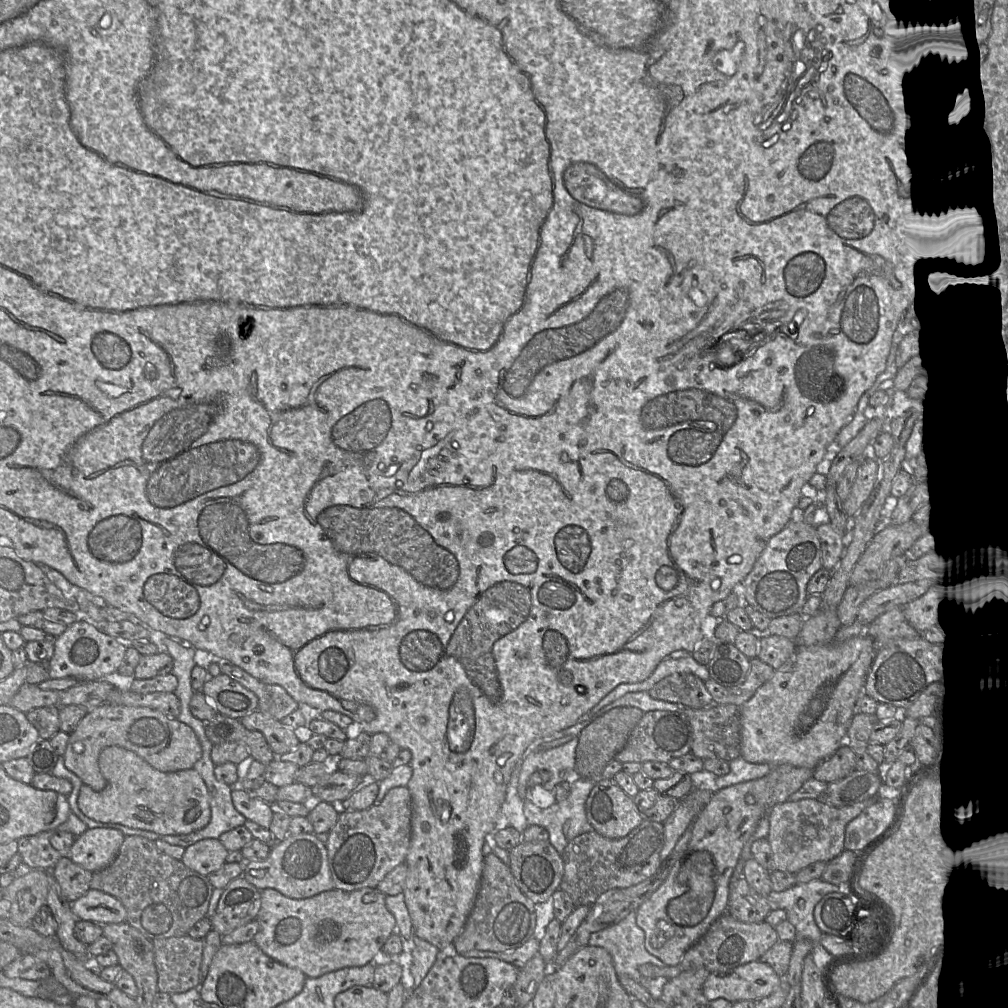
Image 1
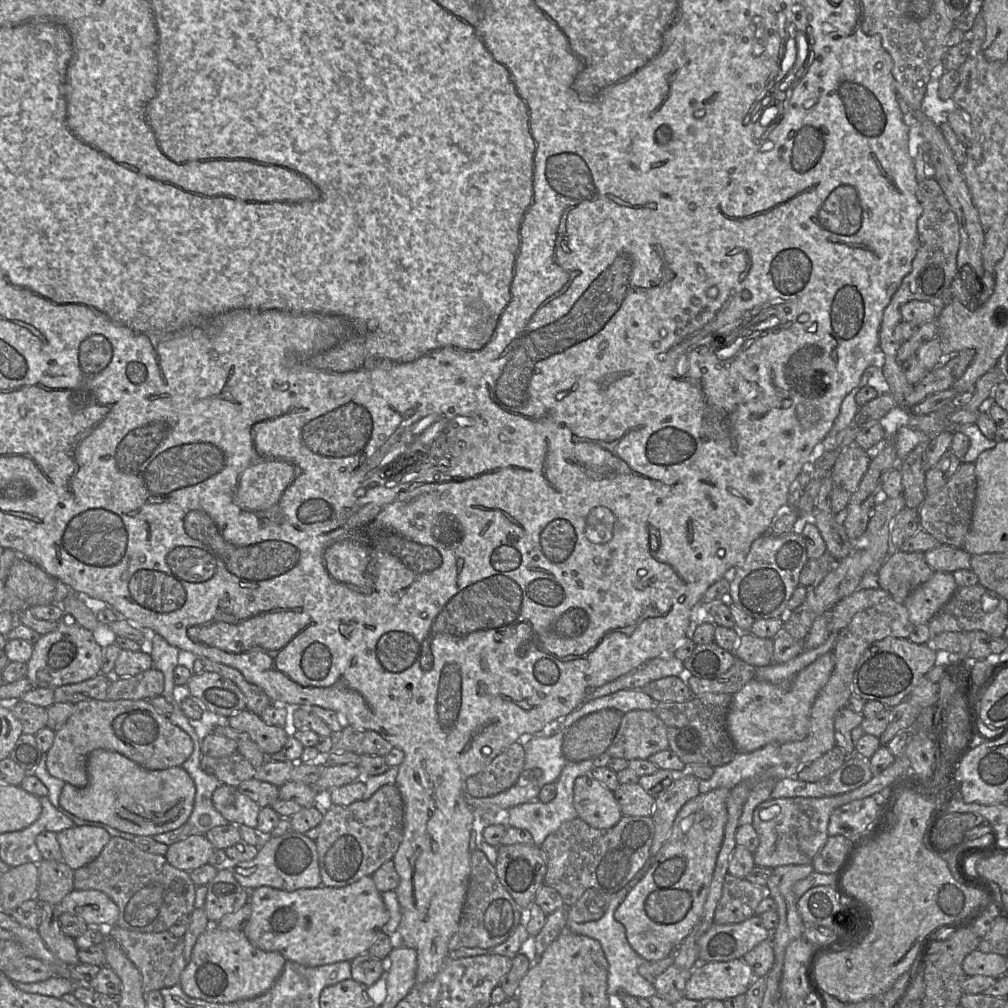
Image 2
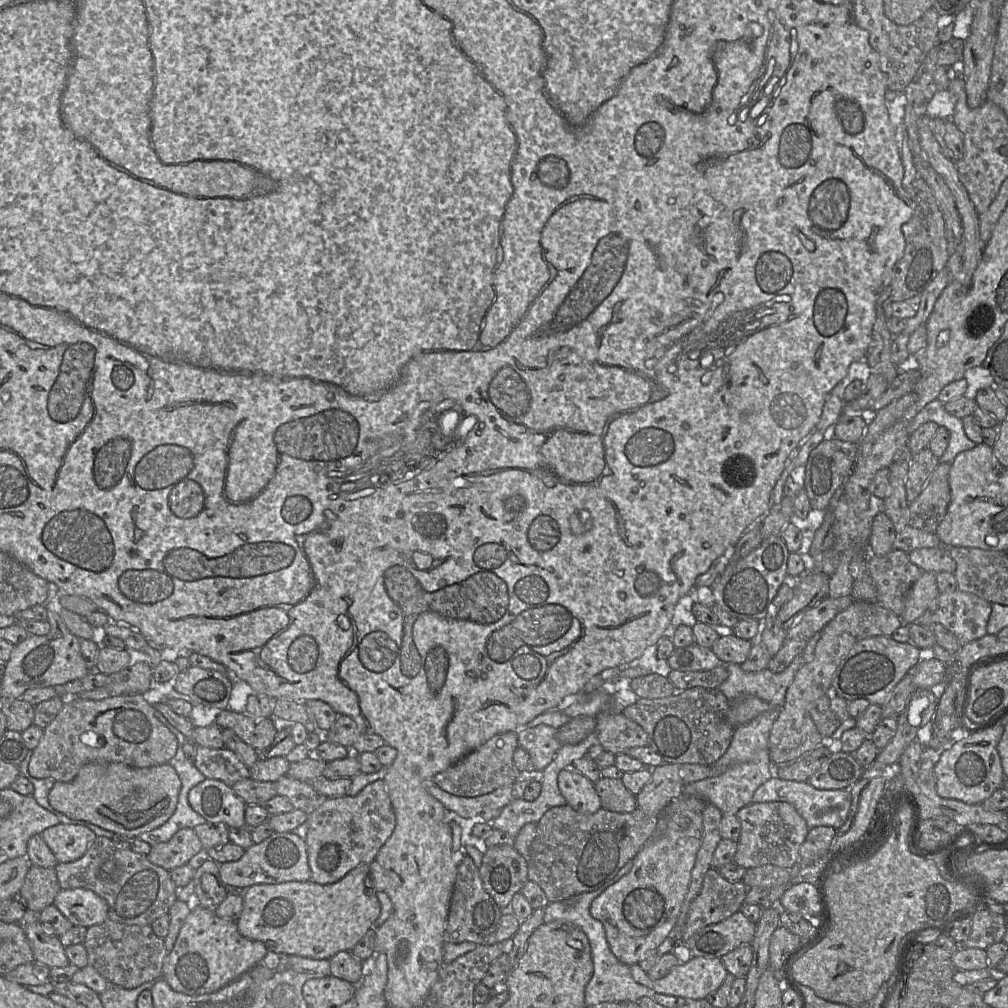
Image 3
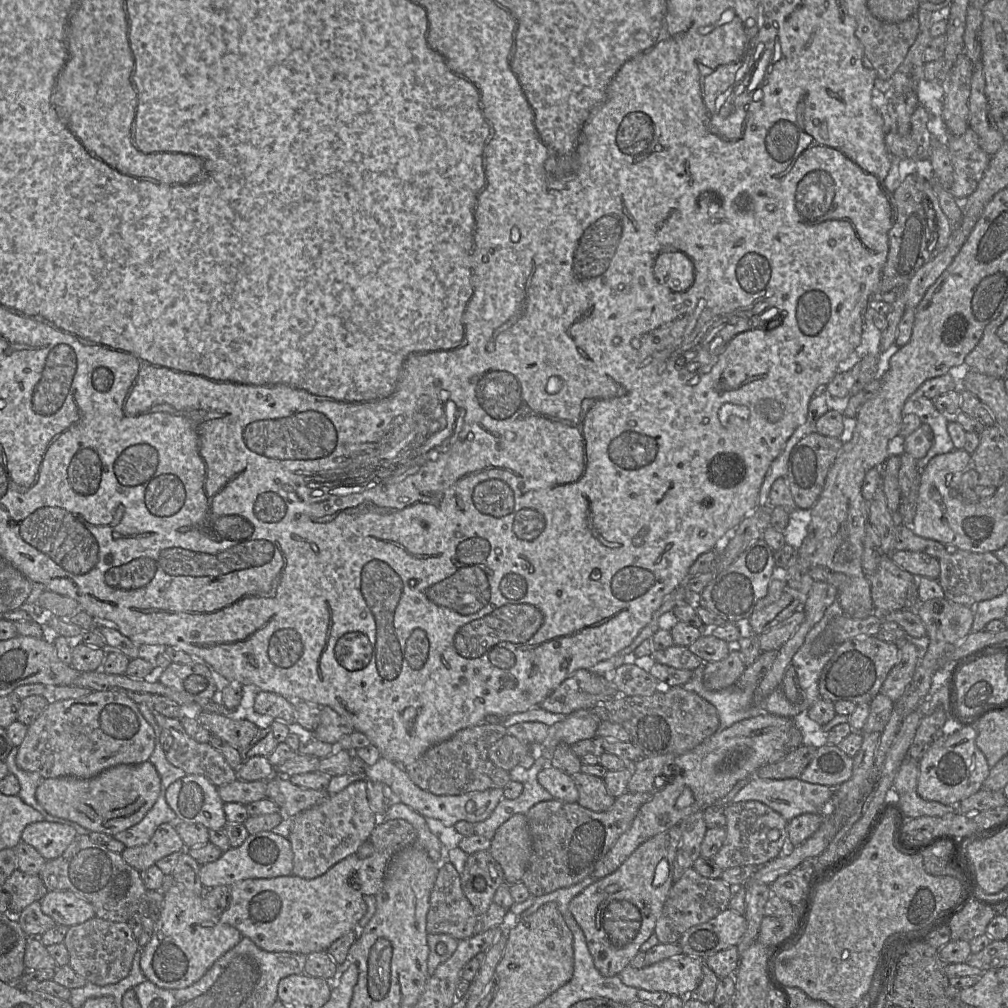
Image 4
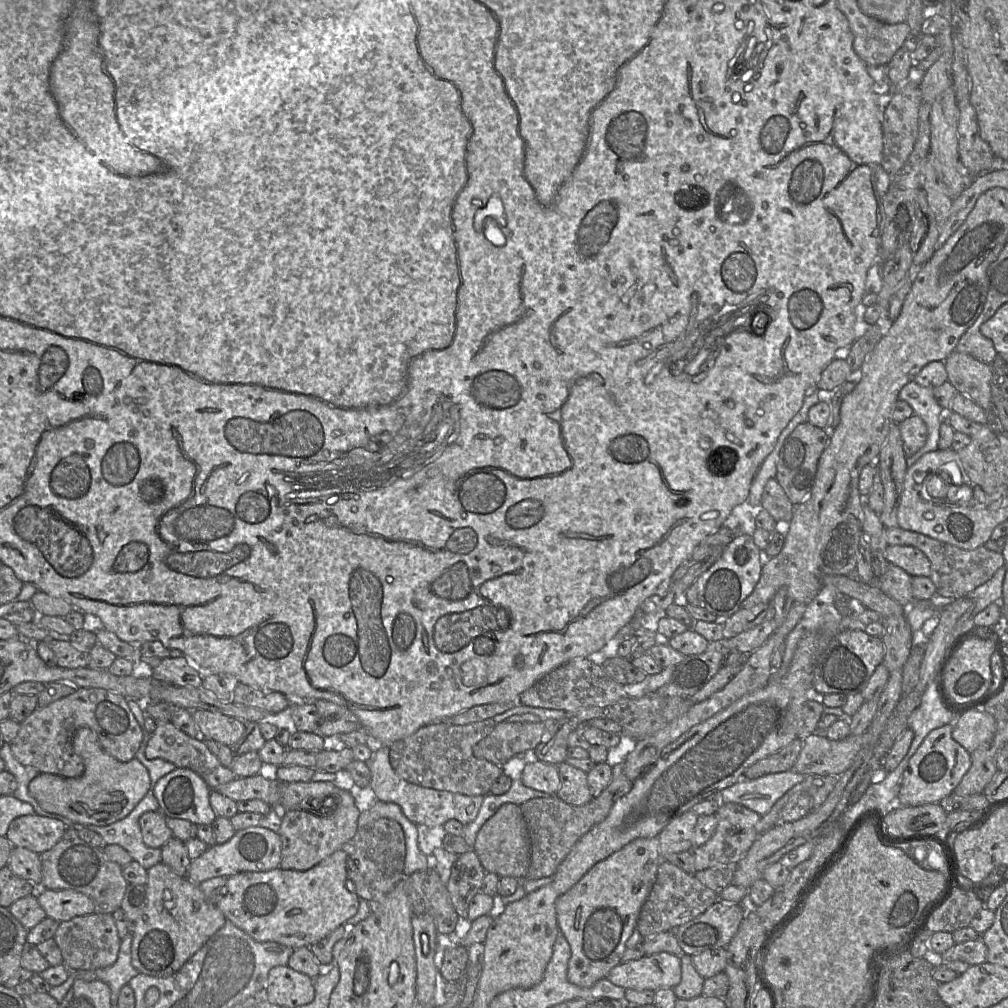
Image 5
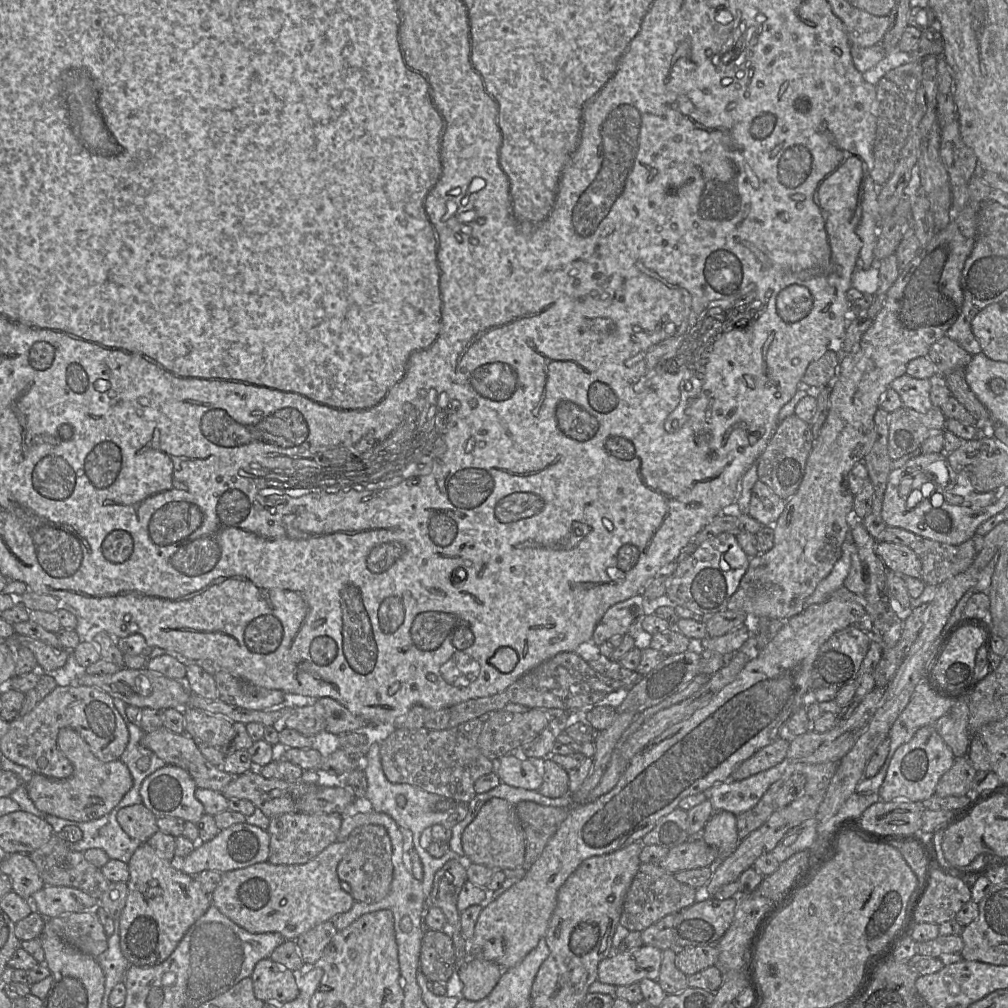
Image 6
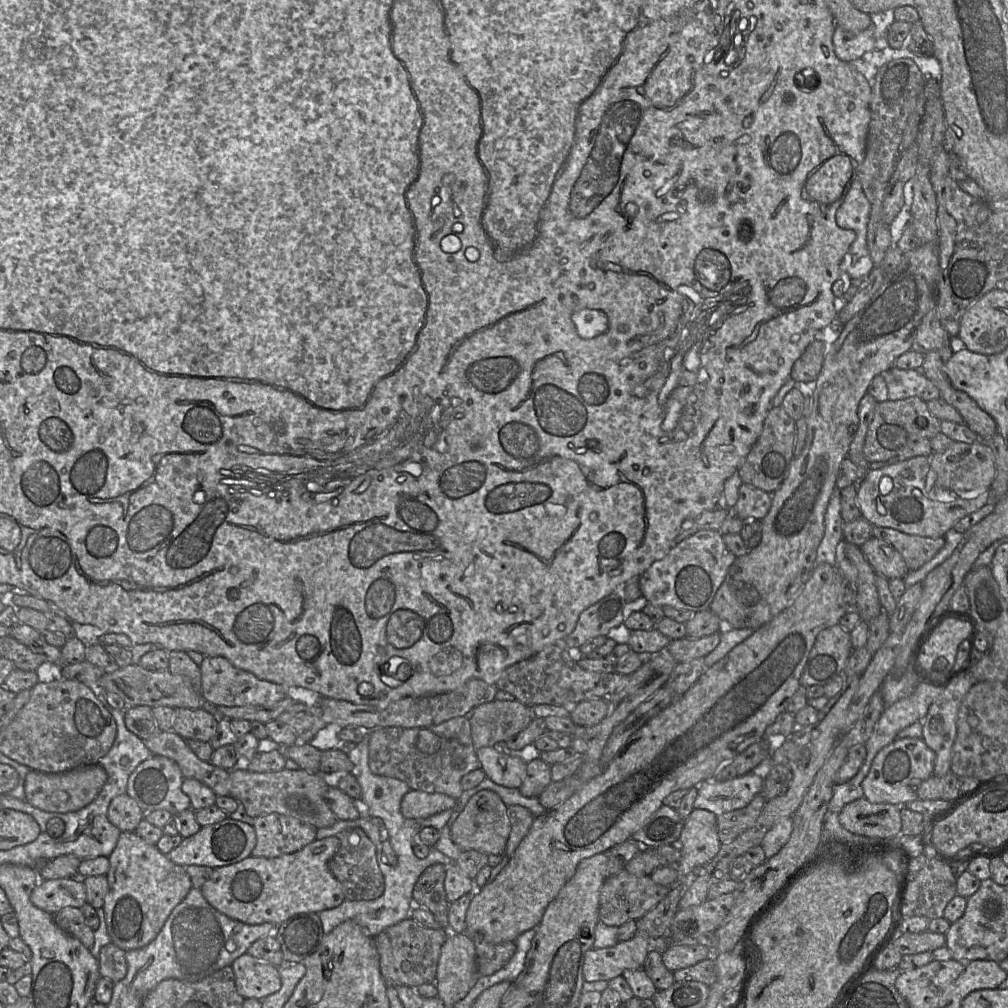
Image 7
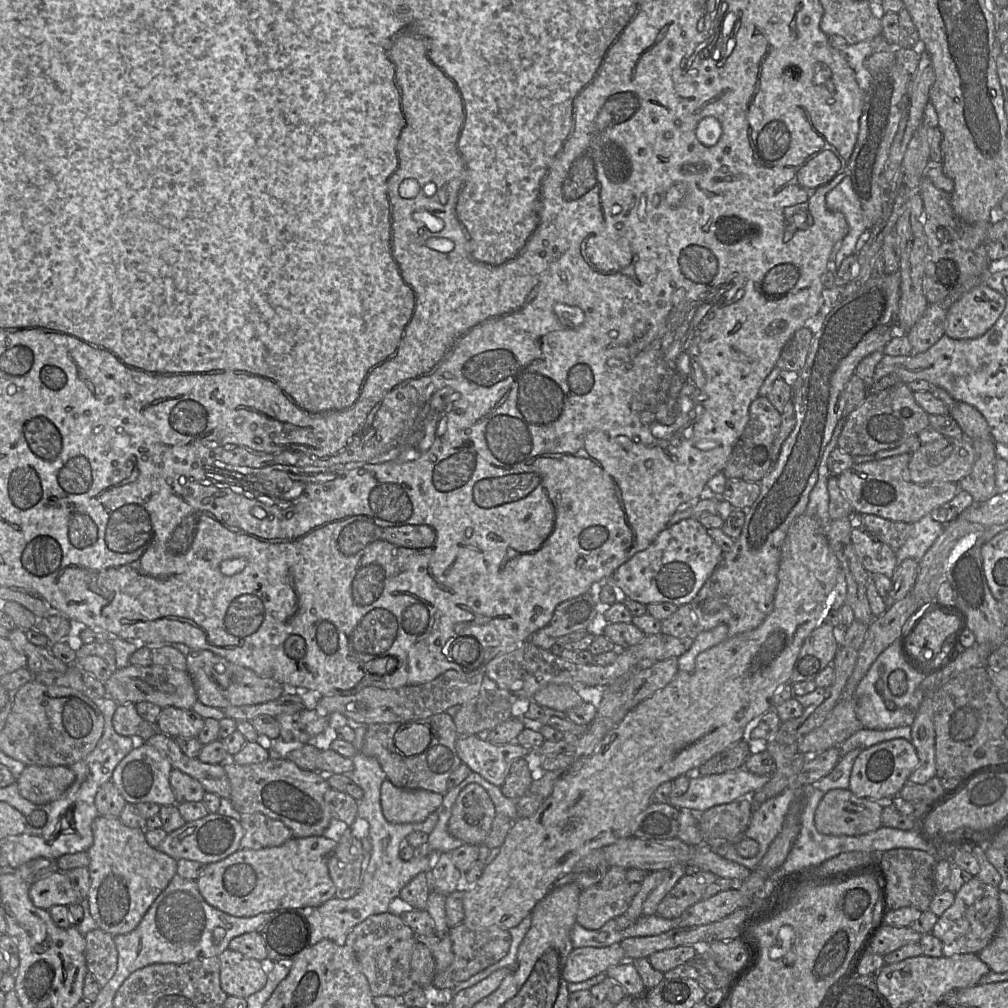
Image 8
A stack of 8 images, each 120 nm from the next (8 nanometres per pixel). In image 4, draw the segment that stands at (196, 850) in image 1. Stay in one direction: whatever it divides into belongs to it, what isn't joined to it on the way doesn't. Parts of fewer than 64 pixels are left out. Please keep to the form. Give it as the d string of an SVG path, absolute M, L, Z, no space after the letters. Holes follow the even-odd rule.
M163 823L157 827L147 844L126 847L121 856L127 864L142 871L155 865L161 858L175 852L184 852L184 849L186 847L174 824Z

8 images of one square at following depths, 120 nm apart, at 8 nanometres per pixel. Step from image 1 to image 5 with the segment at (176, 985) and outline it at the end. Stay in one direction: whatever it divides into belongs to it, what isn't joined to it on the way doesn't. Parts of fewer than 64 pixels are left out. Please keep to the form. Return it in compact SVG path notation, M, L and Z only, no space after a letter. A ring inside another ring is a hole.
M97 912L60 922L53 939L61 950L63 965L70 971L111 966L118 958L122 940L113 915Z

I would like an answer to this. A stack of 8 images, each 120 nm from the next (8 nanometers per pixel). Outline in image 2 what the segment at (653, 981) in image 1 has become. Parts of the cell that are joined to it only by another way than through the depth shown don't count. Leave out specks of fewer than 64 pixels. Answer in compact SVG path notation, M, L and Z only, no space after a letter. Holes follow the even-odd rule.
M652 857L645 863L643 868L638 871L635 877L624 888L619 890L617 893L612 894L612 899L609 903L608 909L604 916L602 916L600 919L585 923L567 921L567 925L565 927L569 931L587 936L600 943L608 962L607 993L610 997L619 995L622 992L641 998L649 998L656 994L653 983L639 975L637 971L640 965L650 962L642 958L630 946L626 938L625 927L613 916L614 910L621 903L625 895L632 889L632 887L645 875L651 864Z

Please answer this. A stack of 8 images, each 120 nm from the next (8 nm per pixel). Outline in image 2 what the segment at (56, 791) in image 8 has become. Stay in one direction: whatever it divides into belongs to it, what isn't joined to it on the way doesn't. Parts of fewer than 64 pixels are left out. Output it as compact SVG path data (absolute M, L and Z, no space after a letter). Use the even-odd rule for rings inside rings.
M93 750L86 763L88 784L77 788L65 783L59 804L80 819L101 822L136 836L154 836L175 830L190 817L196 794L193 779L182 767L145 769L118 752Z

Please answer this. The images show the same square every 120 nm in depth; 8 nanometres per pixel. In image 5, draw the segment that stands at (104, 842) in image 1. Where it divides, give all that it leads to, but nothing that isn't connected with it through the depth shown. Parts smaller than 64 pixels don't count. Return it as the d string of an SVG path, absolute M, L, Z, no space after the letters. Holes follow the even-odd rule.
M37 814L15 818L9 825L6 838L13 847L22 847L37 854L50 850L63 837L67 826Z

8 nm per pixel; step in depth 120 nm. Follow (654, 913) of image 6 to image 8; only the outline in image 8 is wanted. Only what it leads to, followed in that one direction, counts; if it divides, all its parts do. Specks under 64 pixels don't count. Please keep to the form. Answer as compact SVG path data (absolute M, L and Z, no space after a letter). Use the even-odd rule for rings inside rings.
M625 881L615 886L598 883L584 889L579 897L576 924L598 930L611 919L625 915L640 888L641 882Z

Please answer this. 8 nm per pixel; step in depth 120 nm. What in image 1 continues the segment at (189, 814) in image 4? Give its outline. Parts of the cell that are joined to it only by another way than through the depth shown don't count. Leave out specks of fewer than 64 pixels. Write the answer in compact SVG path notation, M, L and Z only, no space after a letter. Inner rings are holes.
M239 786L233 787L231 797L234 807L246 820L267 829L270 827L275 812L274 805L249 796Z

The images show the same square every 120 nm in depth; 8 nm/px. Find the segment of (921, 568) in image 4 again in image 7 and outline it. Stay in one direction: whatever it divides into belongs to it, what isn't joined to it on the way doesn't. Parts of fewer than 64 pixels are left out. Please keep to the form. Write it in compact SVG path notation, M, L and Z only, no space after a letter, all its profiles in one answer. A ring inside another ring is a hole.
M873 536L860 548L877 575L904 579L910 571L902 555L884 540Z

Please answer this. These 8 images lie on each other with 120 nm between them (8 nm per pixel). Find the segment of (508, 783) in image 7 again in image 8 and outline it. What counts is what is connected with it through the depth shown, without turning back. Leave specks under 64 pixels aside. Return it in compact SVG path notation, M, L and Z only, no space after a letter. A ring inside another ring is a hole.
M460 735L455 747L463 764L499 787L505 782L510 763L525 757L531 749L516 742L492 744L476 735Z

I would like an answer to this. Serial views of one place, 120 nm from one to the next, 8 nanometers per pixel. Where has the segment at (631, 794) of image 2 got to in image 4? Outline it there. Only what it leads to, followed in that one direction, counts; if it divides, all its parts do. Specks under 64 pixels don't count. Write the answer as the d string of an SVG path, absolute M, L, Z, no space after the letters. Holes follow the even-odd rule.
M586 773L572 775L579 792L577 803L595 812L607 811L615 802L615 797L608 793L602 778Z

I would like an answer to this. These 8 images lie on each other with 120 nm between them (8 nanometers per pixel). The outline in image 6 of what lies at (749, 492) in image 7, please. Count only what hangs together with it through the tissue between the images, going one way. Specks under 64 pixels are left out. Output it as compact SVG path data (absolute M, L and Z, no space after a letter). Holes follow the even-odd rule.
M757 481L752 488L747 514L762 525L773 525L785 509L785 500L766 484Z

